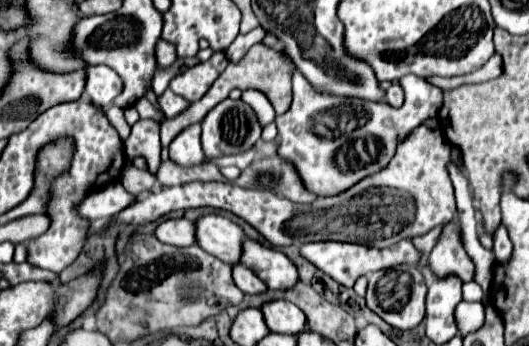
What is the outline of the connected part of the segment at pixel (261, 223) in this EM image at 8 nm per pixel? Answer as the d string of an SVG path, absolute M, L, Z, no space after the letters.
M419 126L417 130L413 130L413 134L409 134L405 142L401 142L401 146L397 146L393 162L385 170L381 170L381 174L369 176L341 194L323 198L319 196L311 204L297 204L283 196L277 196L271 190L241 188L229 182L189 182L149 192L133 206L123 210L117 220L127 224L149 224L173 210L213 206L235 212L259 234L263 234L265 240L273 246L341 240L385 248L397 244L399 240L421 236L433 226L447 224L455 218L453 184L447 172L449 162L451 144L445 138L443 130L429 130L427 126Z

